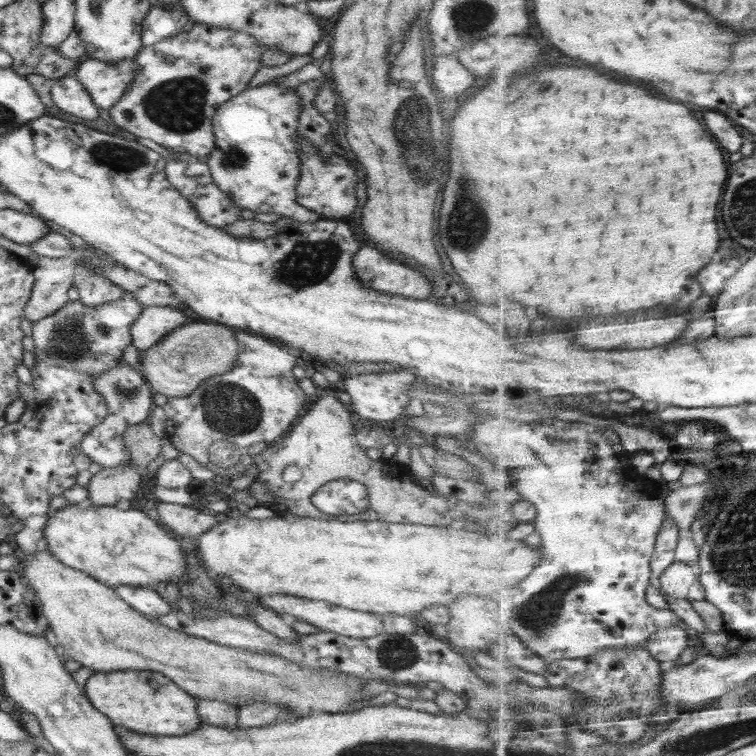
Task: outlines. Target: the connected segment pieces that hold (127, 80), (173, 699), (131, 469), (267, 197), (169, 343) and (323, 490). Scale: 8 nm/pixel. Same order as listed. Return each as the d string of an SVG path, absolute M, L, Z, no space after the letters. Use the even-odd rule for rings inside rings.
M136 56L121 61L104 61L84 57L73 71L74 77L90 93L94 104L110 109L130 88L136 70Z
M96 672L86 680L83 692L92 706L104 714L113 726L132 732L163 737L184 736L197 730L202 724L197 714L195 698L158 672Z
M131 464L103 468L91 476L88 483L88 498L94 505L115 506L119 500L133 500L140 495L141 468Z
M270 80L261 86L244 89L236 96L222 103L216 113L216 124L212 123L216 148L222 152L222 158L208 160L213 182L226 193L237 206L254 213L275 213L282 218L294 221L314 223L322 218L298 205L297 185L300 179L302 159L298 155L298 116L302 112L302 97L296 93L296 87L276 83Z
M191 318L189 322L185 325L176 328L175 330L166 333L162 340L158 341L156 344L152 345L150 348L145 351L140 352L139 354L139 362L138 367L140 372L143 374L143 377L149 382L154 393L159 392L160 394L164 394L166 397L180 397L180 396L188 396L191 392L196 390L196 387L206 378L210 378L212 376L218 376L219 374L224 374L228 372L235 365L238 356L238 346L237 340L234 336L234 329L228 328L227 326L220 325L219 323L213 323L209 321L203 321L196 318Z
M346 476L320 486L311 496L318 510L330 516L362 513L368 509L369 494L366 486Z

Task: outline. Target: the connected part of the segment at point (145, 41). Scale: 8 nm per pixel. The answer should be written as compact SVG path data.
M152 6L142 20L141 42L143 46L152 46L166 38L172 38L182 32L190 17L182 11L166 10Z

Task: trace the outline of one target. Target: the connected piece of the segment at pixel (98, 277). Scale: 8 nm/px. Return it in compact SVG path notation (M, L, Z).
M80 267L75 271L73 286L78 288L82 304L96 307L106 302L115 301L124 295L124 290L104 277L100 271L92 271L88 267Z

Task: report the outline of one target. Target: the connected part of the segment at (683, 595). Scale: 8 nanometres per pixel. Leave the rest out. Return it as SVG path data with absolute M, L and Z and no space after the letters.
M676 561L662 576L662 589L670 596L674 596L678 599L686 599L687 601L696 601L706 598L706 593L700 588L702 582L700 581L699 567L690 563Z

